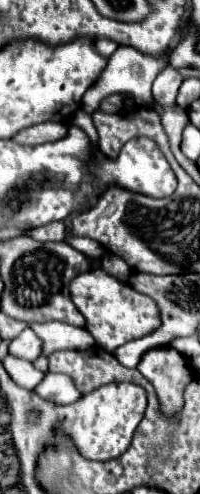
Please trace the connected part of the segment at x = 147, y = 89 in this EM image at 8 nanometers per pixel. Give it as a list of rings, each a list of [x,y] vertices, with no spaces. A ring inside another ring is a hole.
[[[119,46],[117,52],[109,58],[109,62],[107,62],[105,70],[101,72],[97,84],[93,84],[93,86],[85,92],[85,96],[83,96],[83,100],[81,100],[81,108],[83,108],[87,114],[93,114],[93,112],[99,108],[99,102],[101,102],[105,96],[113,94],[113,92],[127,92],[127,94],[131,94],[131,96],[135,98],[137,104],[149,106],[149,104],[153,102],[153,98],[151,98],[151,84],[153,84],[155,76],[157,76],[165,66],[167,66],[167,54],[161,56],[161,58],[151,58],[151,56],[145,56],[145,54],[137,52],[135,48]]]

